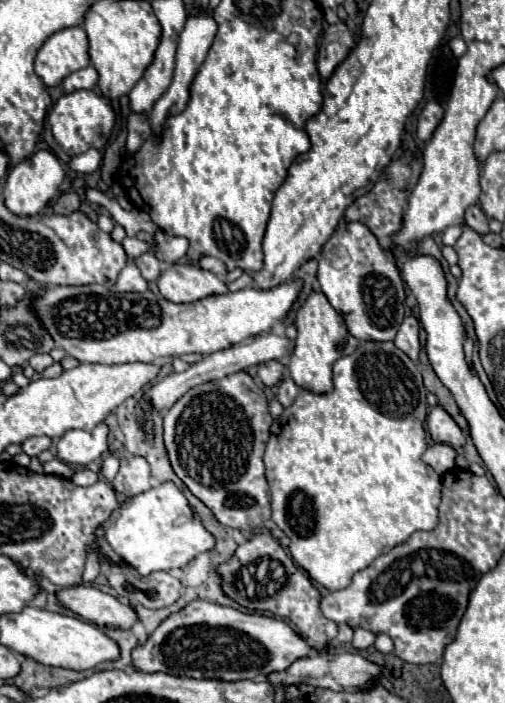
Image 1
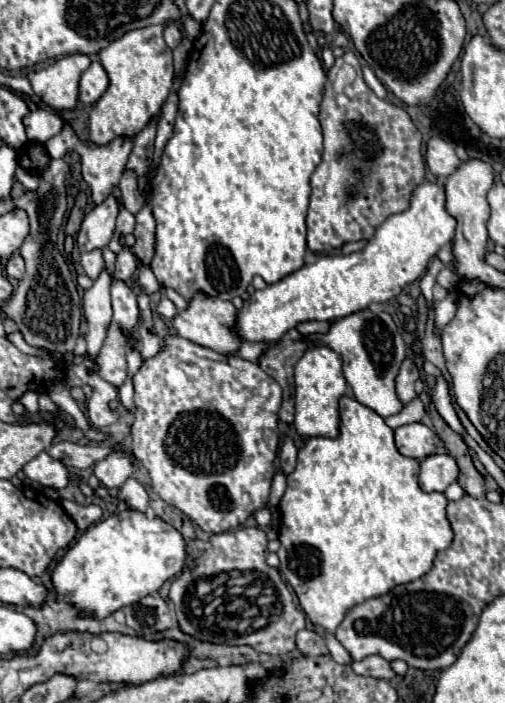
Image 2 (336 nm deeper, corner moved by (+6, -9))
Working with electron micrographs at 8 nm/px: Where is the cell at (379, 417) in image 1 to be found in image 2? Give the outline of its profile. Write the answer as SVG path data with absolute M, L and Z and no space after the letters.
M343 396L339 404L341 404L341 434L339 434L339 438L309 438L309 440L305 440L305 444L299 450L299 456L297 456L297 468L295 468L293 474L287 476L287 490L285 490L285 496L281 500L281 528L279 528L281 548L277 550L277 556L281 560L279 572L293 586L293 590L297 592L301 610L307 614L307 618L313 624L319 624L321 628L325 628L328 634L325 637L326 645L331 657L339 664L349 665L352 660L349 653L334 636L334 632L337 626L341 624L341 620L345 618L345 614L353 606L357 606L357 604L361 604L369 598L383 596L399 584L407 584L407 582L413 582L413 580L419 580L421 576L425 576L431 570L437 552L451 546L453 530L451 530L451 524L445 516L447 498L443 494L437 494L437 492L427 494L419 488L419 484L417 484L419 462L413 460L413 458L405 458L397 452L397 448L393 444L393 430L385 424L385 420L381 416L377 416L375 412L369 412L369 408L365 408L363 404L357 404L357 400L353 400L353 396Z

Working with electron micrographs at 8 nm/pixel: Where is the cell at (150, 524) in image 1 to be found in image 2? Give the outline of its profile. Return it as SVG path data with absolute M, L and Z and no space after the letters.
M125 510L89 526L73 544L73 548L69 548L57 562L57 566L51 572L51 582L57 592L55 598L57 602L73 604L79 616L107 618L115 610L121 610L123 606L135 604L137 600L155 594L163 586L163 582L179 574L183 566L185 566L185 540L171 524L165 524L159 518L149 520L143 512L137 510Z

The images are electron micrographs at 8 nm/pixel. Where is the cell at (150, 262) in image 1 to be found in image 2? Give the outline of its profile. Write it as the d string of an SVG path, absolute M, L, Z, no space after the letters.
M161 298L159 306L157 306L157 312L165 318L165 320L173 320L177 316L177 308L175 304L169 300L169 298Z

